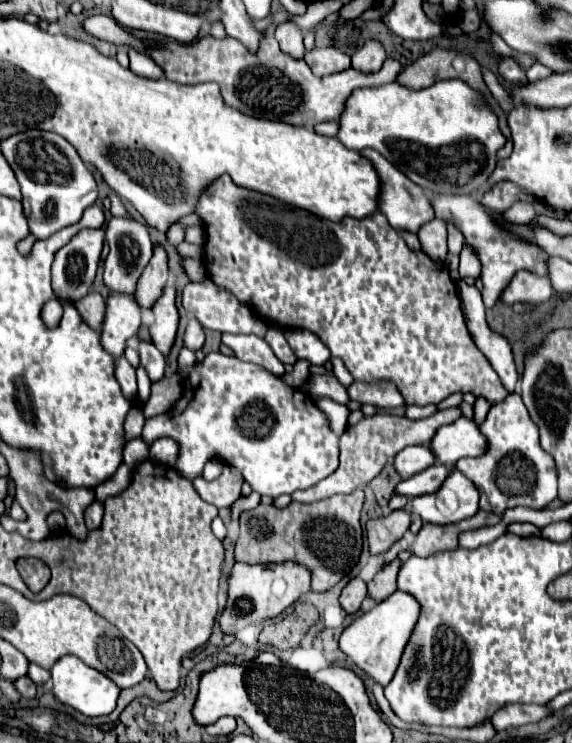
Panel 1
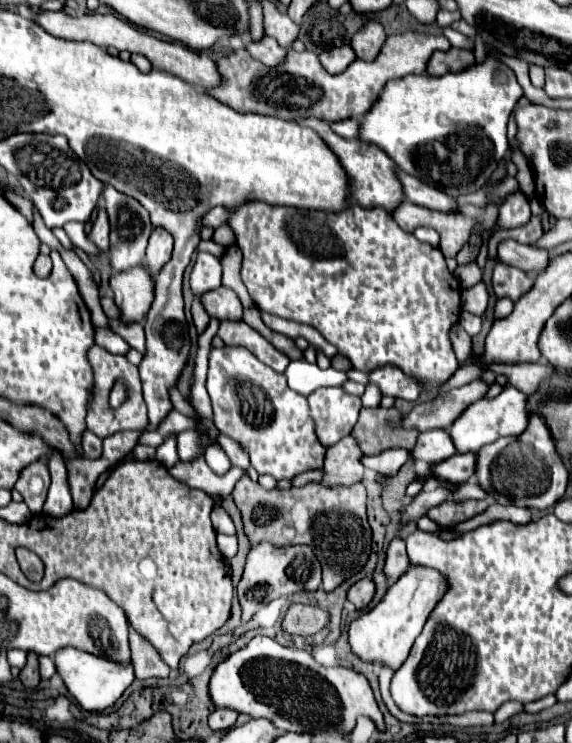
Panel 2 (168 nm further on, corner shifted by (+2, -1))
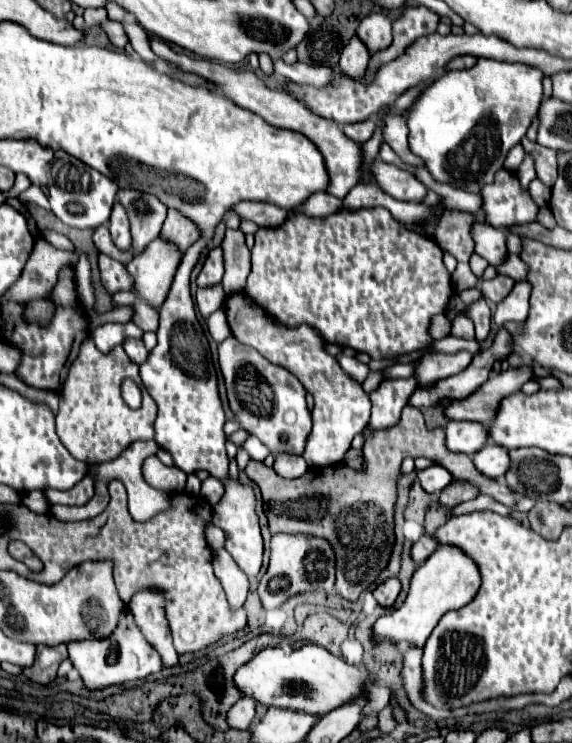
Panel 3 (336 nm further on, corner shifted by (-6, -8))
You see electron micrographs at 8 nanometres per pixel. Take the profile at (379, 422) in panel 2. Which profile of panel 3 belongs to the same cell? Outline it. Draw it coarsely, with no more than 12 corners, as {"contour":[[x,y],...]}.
{"contour":[[422,412],[346,462],[288,480],[250,460],[272,534],[326,536],[338,592],[358,600],[390,562],[396,478],[440,448]]}

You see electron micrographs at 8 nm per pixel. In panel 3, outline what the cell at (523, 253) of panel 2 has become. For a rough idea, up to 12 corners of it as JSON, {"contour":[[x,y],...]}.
{"contour":[[478,220],[474,250],[492,266],[506,258],[506,236]]}

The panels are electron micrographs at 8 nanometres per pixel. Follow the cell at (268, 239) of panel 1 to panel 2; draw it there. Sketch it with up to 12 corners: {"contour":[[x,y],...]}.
{"contour":[[246,201],[242,283],[370,373],[458,369],[460,285],[382,207]]}

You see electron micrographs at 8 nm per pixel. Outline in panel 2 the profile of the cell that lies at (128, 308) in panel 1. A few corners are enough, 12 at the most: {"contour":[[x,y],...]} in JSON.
{"contour":[[144,267],[114,273],[120,323],[140,323],[154,299]]}

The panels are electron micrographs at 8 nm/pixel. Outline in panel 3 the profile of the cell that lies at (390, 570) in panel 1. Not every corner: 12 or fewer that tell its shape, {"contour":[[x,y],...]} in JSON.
{"contour":[[424,534],[412,546],[412,558],[422,564],[438,548],[438,540]]}

